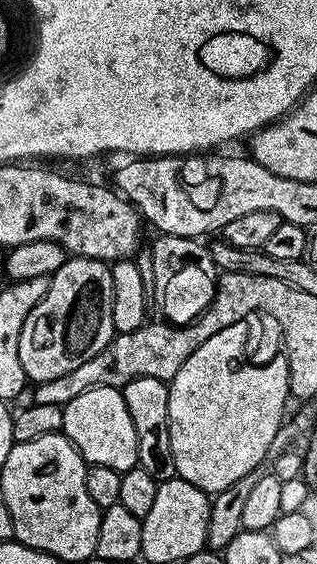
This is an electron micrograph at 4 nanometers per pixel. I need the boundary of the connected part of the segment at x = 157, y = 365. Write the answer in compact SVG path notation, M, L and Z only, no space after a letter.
M223 272L217 278L214 301L199 314L197 320L188 325L175 325L165 319L157 319L158 321L150 319L136 331L115 333L104 347L104 351L92 355L88 363L80 363L76 371L68 371L68 375L60 375L60 379L37 382L33 386L32 401L63 406L76 399L76 395L84 395L84 391L89 389L96 387L121 389L123 385L132 383L132 379L141 377L151 377L169 383L176 375L176 371L184 367L184 359L188 359L188 355L192 355L192 351L196 351L200 343L212 339L216 331L224 331L224 327L249 318L249 313L256 312L265 303L266 293L283 292L283 289L282 282L271 281L260 275Z

